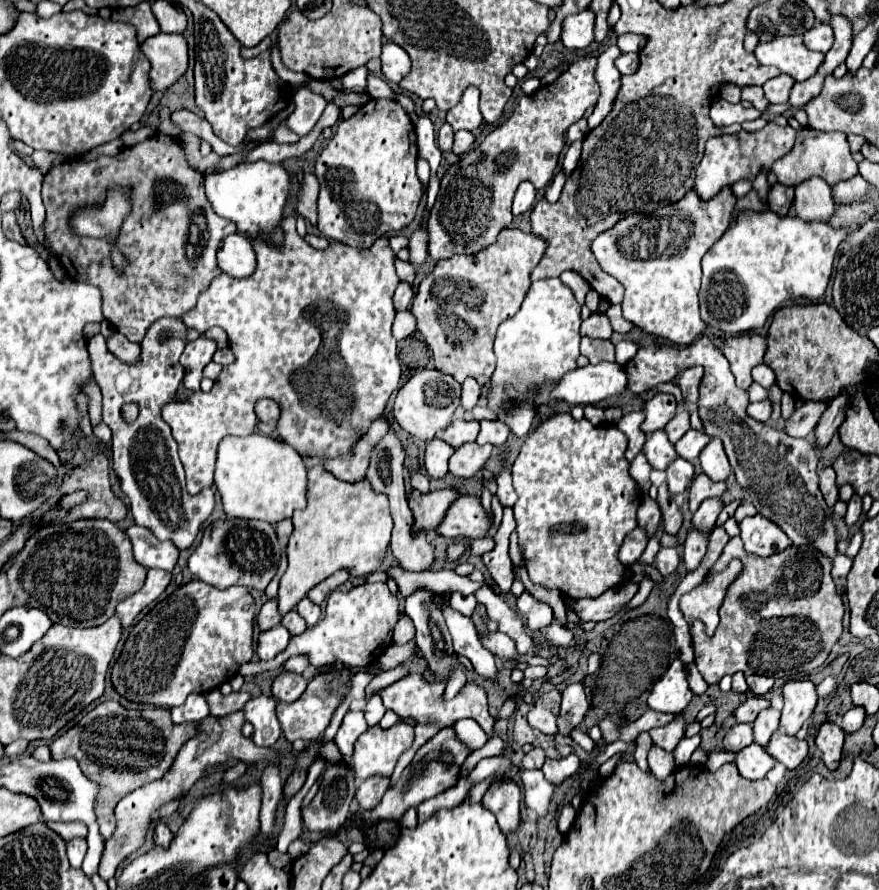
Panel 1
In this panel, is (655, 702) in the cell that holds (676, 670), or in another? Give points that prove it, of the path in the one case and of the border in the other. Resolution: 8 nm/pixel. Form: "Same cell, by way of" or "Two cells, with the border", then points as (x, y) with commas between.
Same cell, by way of (669, 687)

